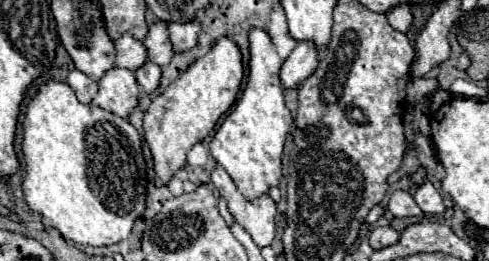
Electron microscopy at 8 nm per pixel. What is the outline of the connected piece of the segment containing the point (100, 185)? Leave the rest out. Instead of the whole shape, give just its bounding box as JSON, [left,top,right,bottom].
[23,81,147,245]

